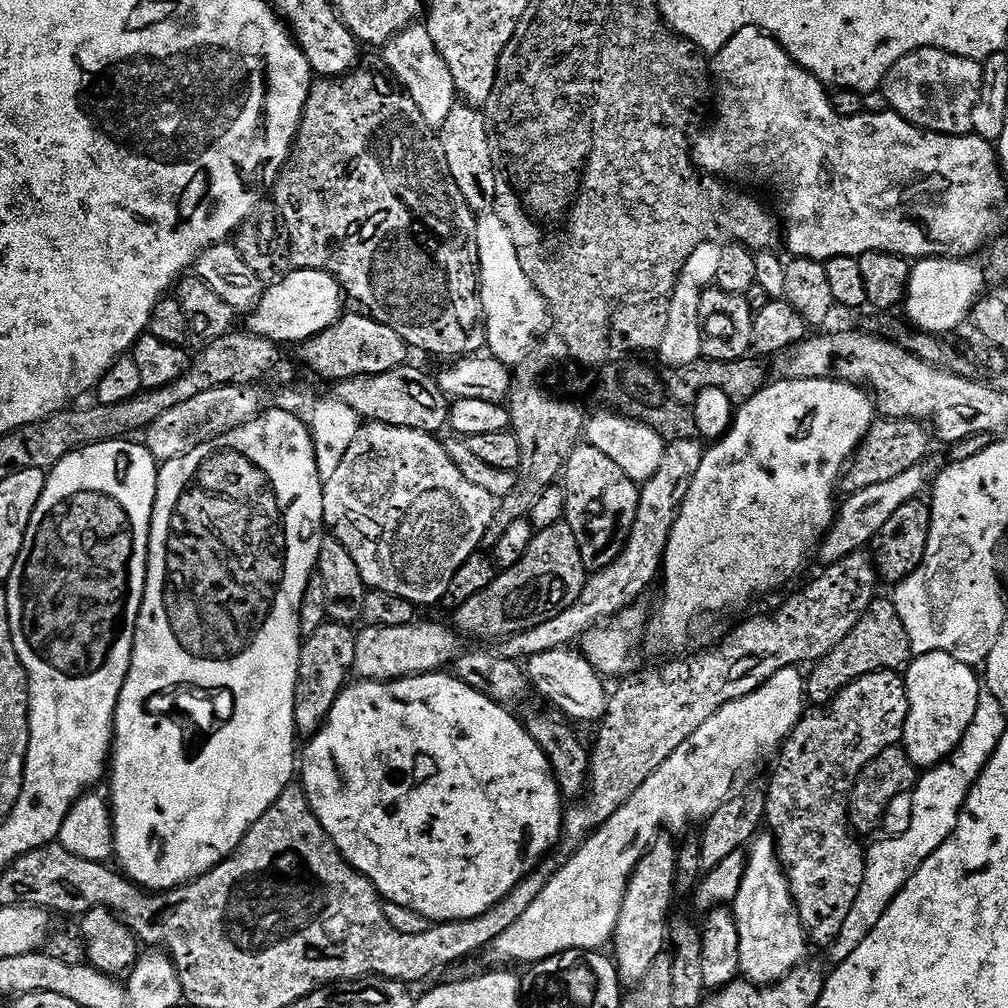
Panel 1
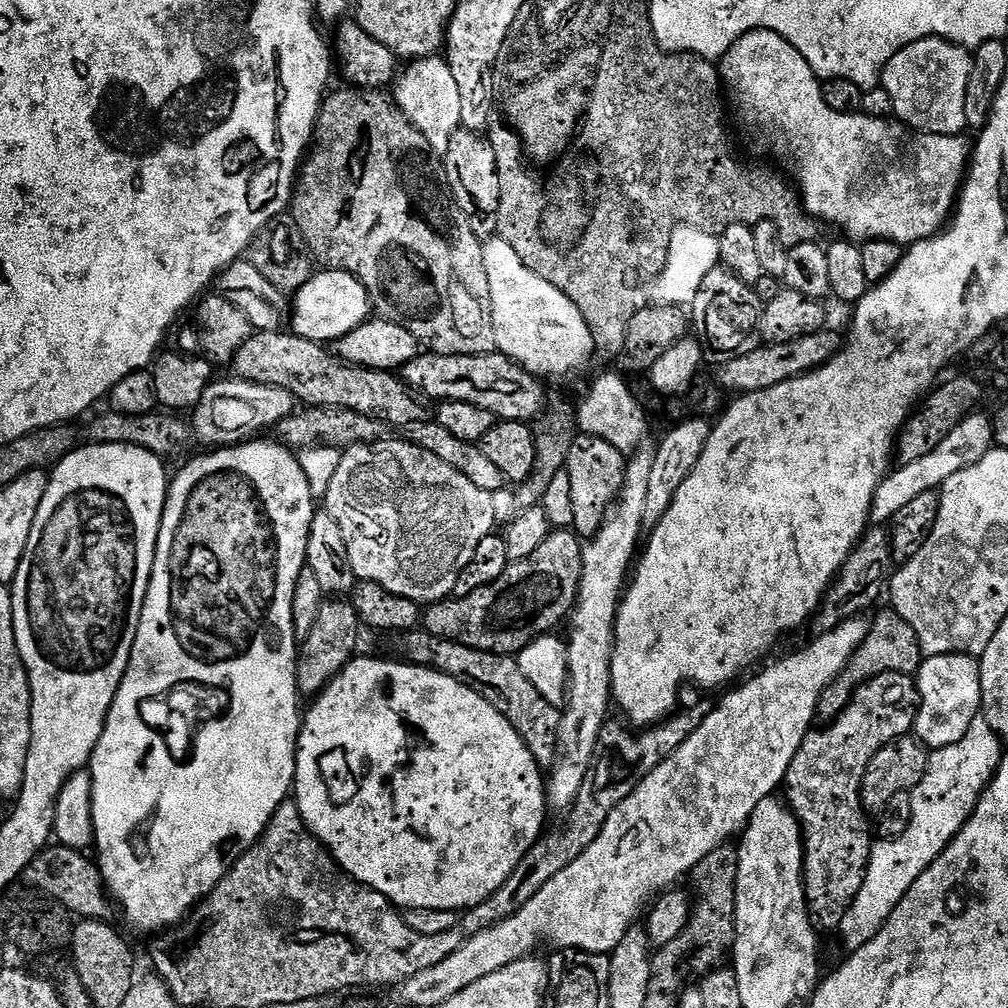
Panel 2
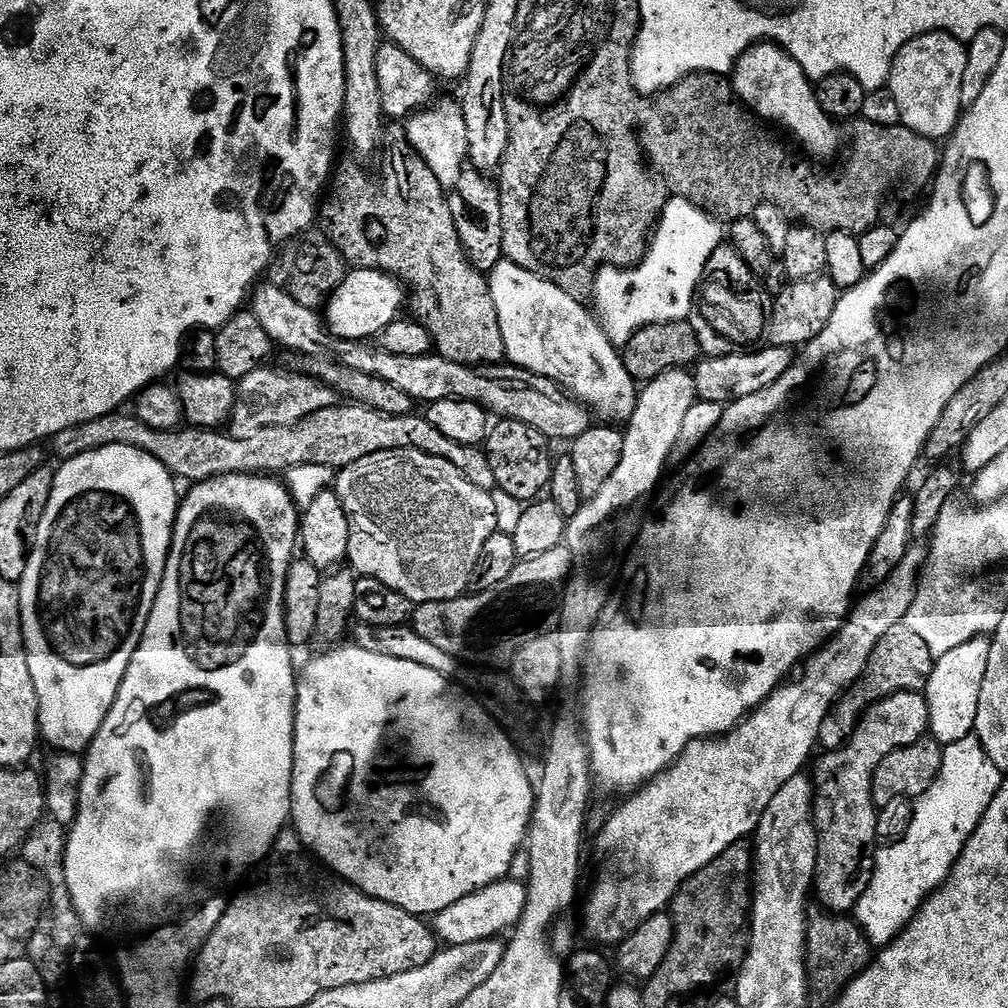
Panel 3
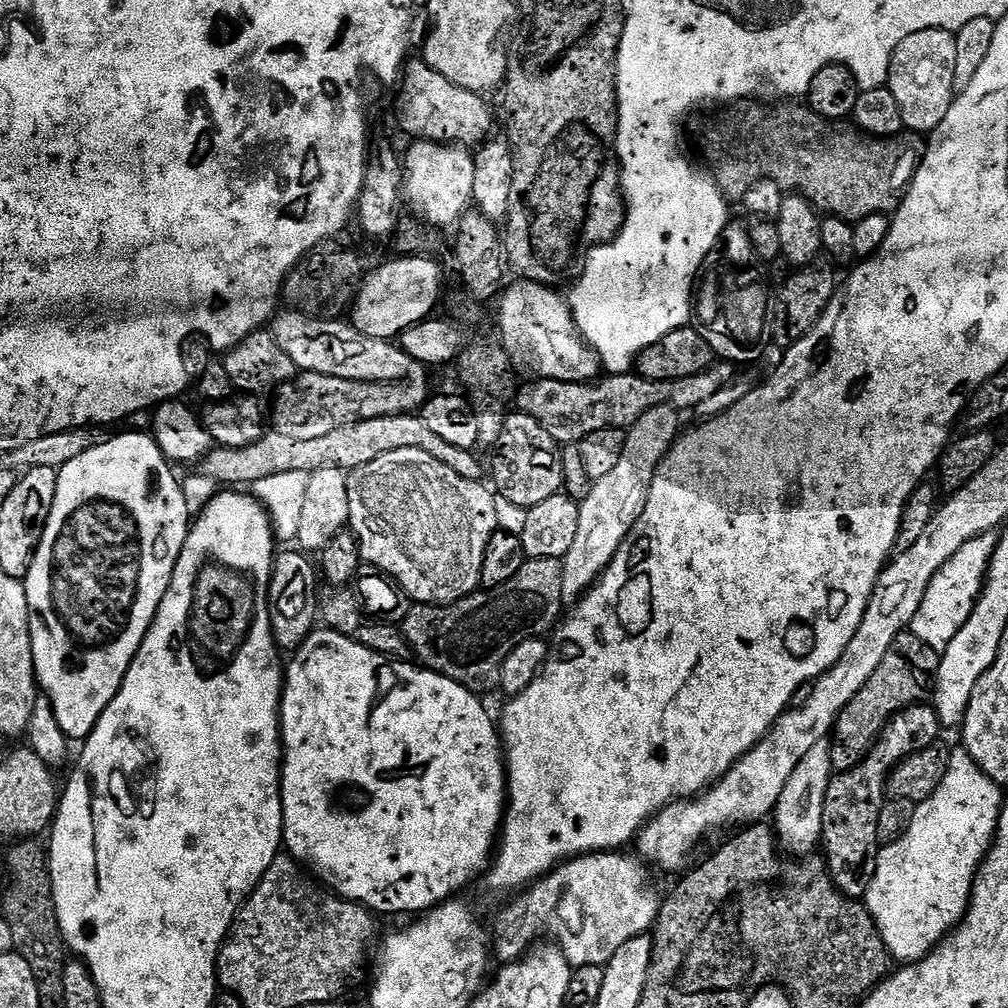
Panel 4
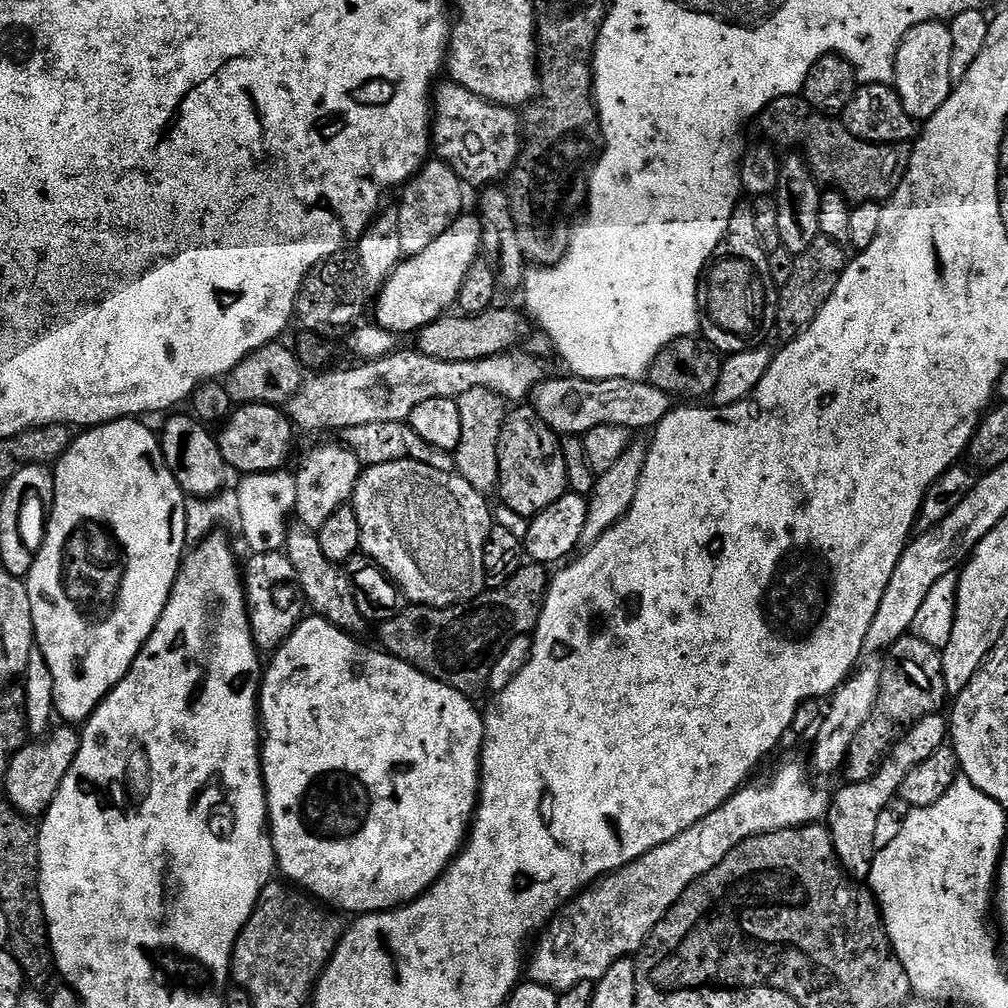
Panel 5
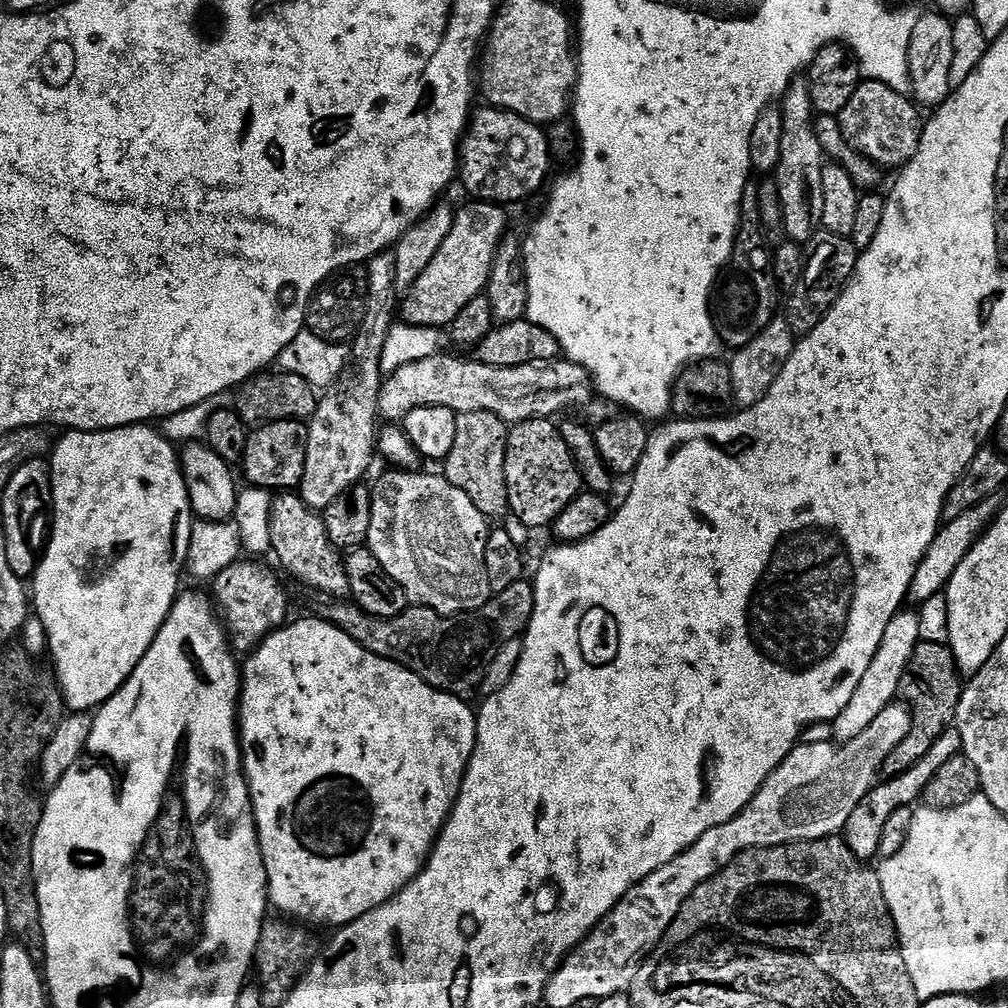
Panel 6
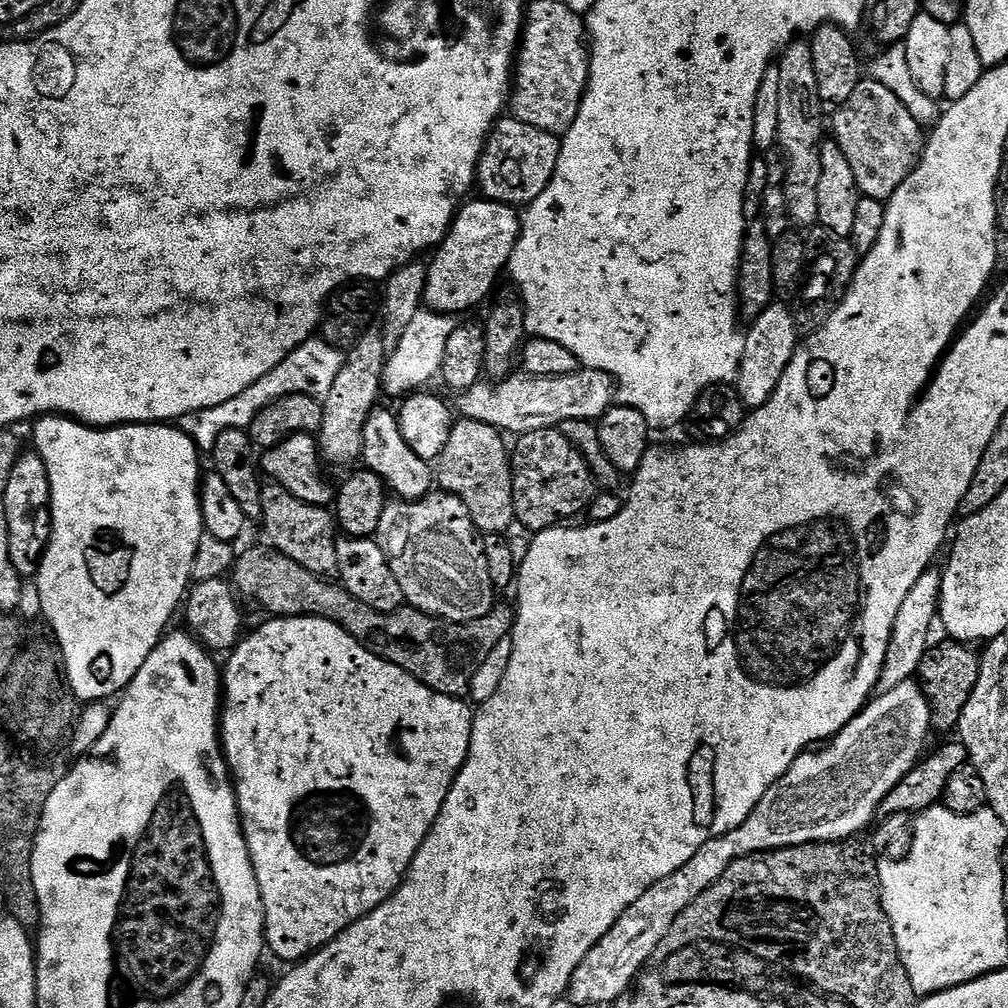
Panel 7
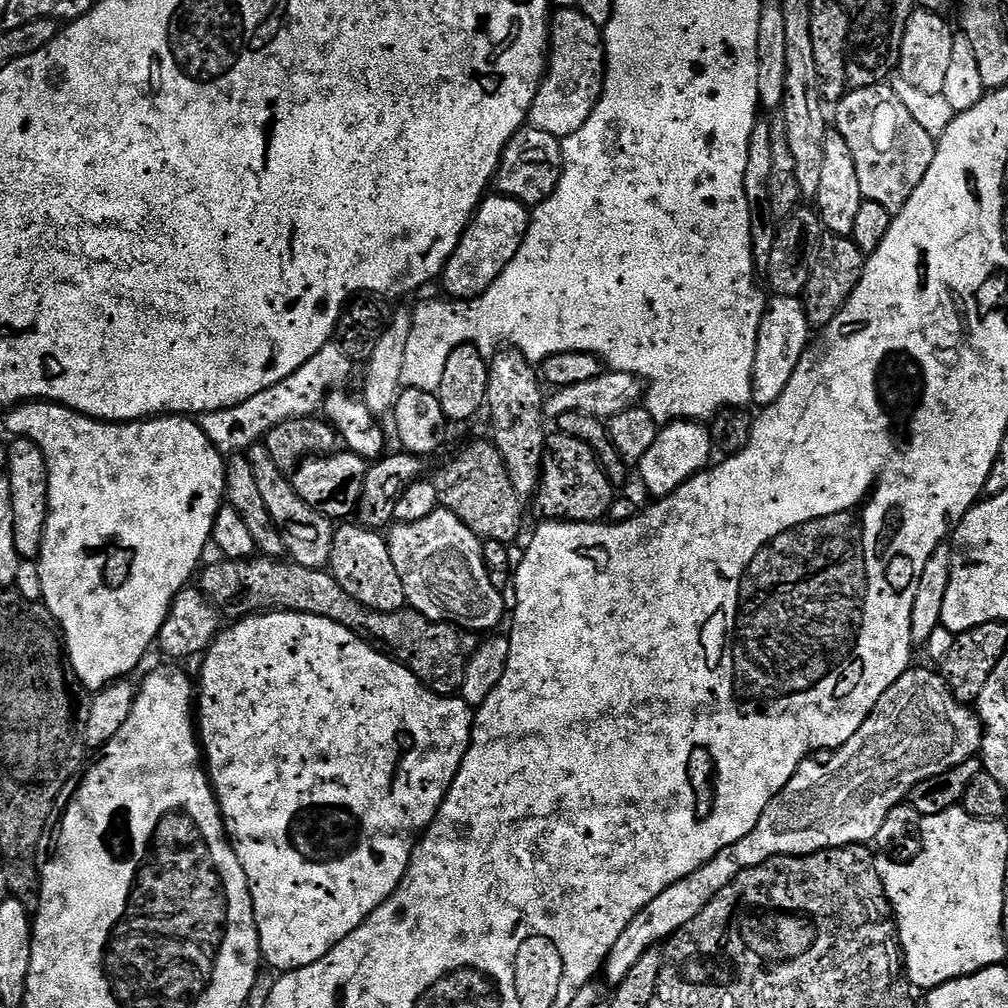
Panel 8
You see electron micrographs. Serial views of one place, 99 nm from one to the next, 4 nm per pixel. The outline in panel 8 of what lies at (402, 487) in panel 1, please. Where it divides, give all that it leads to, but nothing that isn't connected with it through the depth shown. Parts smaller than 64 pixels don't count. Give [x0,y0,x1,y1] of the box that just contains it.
[386,506,504,634]

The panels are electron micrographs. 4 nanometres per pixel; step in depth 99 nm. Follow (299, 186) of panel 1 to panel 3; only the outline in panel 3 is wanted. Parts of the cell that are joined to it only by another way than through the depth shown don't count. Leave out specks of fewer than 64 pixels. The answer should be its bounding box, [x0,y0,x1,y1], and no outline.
[318,126,506,368]

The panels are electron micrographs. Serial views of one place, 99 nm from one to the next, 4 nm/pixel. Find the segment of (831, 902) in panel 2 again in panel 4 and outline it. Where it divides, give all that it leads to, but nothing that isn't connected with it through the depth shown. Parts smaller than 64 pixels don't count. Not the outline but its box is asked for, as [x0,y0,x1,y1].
[822,702,942,897]

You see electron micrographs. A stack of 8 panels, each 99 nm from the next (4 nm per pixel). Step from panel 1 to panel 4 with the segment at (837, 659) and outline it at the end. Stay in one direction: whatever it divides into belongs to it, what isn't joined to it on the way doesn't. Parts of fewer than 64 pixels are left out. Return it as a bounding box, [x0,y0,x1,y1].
[830,630,940,773]

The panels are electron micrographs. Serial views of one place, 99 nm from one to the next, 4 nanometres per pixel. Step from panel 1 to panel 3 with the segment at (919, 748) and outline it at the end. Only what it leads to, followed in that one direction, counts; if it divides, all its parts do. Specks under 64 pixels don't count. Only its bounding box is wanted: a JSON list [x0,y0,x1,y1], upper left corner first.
[926,636,992,744]

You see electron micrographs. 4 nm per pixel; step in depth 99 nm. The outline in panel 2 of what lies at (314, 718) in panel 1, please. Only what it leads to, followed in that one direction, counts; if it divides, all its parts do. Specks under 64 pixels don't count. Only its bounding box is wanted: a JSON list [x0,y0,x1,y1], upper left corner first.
[296,598,362,698]

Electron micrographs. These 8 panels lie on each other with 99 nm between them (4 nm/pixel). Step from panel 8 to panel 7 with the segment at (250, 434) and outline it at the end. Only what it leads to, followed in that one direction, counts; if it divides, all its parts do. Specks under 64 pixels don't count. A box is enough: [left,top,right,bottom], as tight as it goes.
[178,337,346,452]

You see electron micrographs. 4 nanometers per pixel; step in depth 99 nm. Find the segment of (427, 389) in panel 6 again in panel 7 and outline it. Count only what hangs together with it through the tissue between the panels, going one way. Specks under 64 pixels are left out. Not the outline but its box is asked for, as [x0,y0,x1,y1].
[459,367,618,438]

